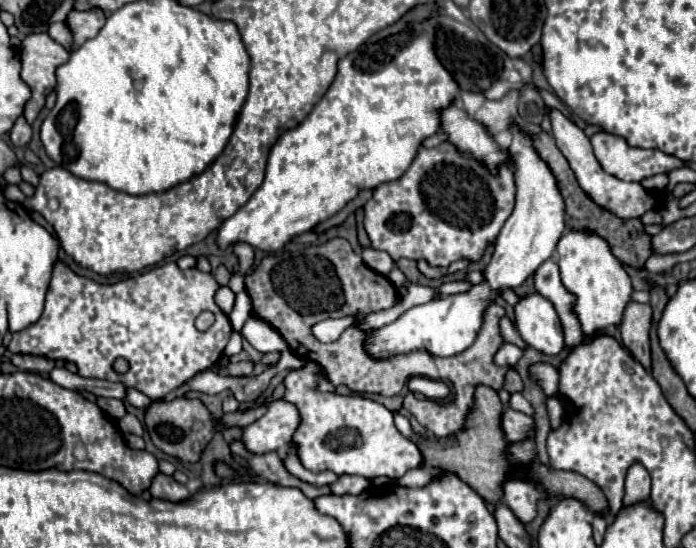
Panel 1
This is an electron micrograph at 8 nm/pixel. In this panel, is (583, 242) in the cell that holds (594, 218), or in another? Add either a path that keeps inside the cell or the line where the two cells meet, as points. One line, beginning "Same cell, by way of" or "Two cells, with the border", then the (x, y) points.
Two cells, with the border (565, 232), (585, 231), (602, 237), (602, 239), (608, 242), (612, 255), (623, 264)

